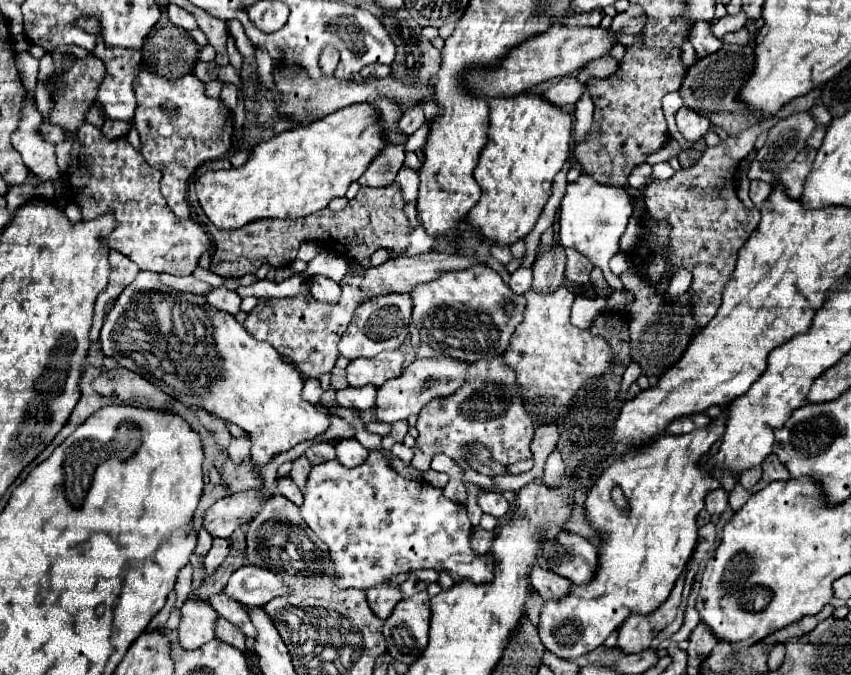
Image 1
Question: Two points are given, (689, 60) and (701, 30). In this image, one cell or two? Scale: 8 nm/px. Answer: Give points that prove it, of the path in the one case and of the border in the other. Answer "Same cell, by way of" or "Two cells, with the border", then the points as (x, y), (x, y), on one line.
Two cells, with the border (688, 37), (688, 39), (690, 39), (690, 43), (692, 43), (692, 45), (694, 46), (694, 49), (696, 49), (696, 55), (698, 56), (698, 58)

